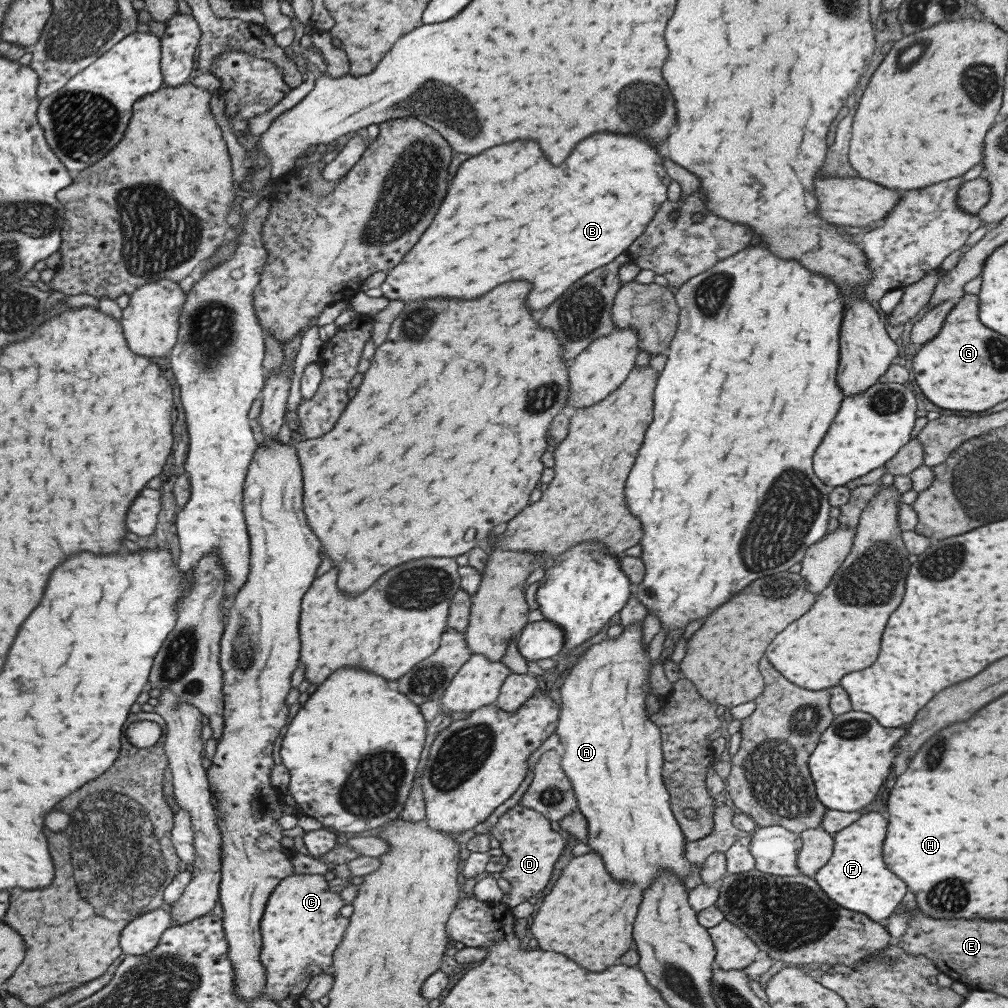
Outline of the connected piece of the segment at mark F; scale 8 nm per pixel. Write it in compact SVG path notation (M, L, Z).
M869 812L840 832L834 833L834 854L823 868L812 876L828 899L834 900L842 908L861 912L876 922L884 922L890 917L908 890L908 886L898 876L888 872L882 860L882 842L886 838L886 826L888 822L882 814Z

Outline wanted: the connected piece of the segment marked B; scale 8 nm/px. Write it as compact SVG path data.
M614 132L588 136L558 166L548 164L534 140L514 140L488 148L460 164L432 224L400 264L387 272L380 286L382 293L389 300L418 300L428 296L470 300L490 292L496 284L528 280L534 284L528 306L542 310L578 278L613 262L646 230L660 204L667 199L668 184L672 182L662 160L664 156L650 140Z

